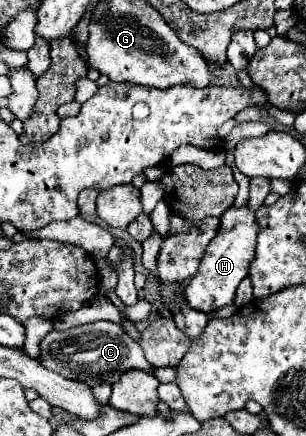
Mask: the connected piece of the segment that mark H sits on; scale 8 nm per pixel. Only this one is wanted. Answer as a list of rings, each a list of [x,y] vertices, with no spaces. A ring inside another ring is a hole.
[[[246,205],[230,207],[220,217],[218,235],[208,245],[198,273],[192,277],[190,285],[186,287],[186,297],[188,297],[188,303],[192,309],[198,309],[198,311],[210,315],[216,309],[234,303],[236,287],[248,275],[248,265],[250,265],[250,261],[254,257],[254,249],[256,249],[256,237],[258,237],[256,215]]]

